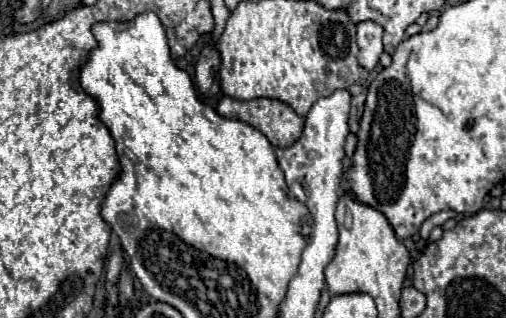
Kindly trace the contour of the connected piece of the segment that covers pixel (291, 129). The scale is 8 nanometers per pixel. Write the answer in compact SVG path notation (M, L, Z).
M222 97L216 111L222 117L244 121L256 127L268 137L274 147L288 147L300 139L304 129L304 117L300 117L288 103L278 99L250 99L238 101L232 97Z

